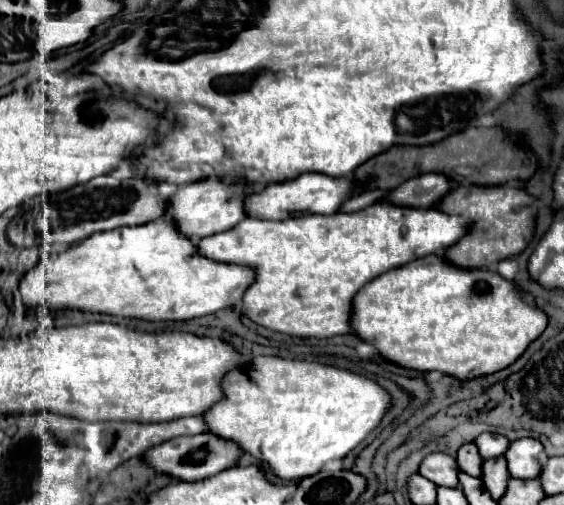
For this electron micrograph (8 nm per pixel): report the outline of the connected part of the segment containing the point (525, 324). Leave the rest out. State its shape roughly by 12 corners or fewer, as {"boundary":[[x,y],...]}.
{"boundary":[[415,259],[361,287],[353,333],[405,369],[509,367],[547,315],[499,273]]}

